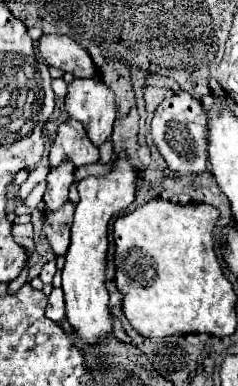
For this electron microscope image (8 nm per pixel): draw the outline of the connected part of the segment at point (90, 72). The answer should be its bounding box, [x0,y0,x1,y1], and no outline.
[38,36,98,78]

